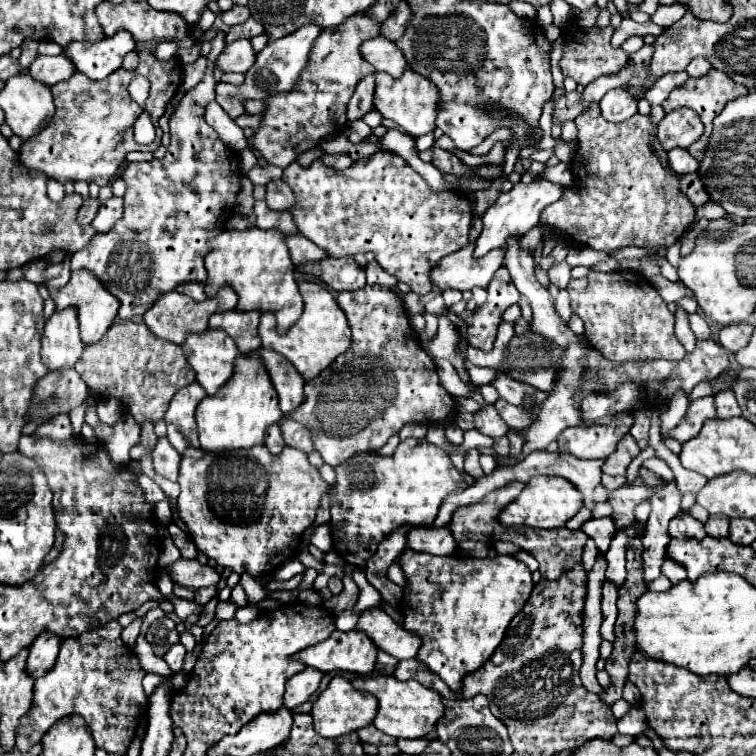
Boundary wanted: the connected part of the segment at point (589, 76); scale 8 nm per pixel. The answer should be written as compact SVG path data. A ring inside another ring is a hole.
M570 26L566 28L566 42L564 42L564 56L560 60L560 68L564 74L572 76L578 84L586 86L590 84L594 78L602 76L602 74L614 74L614 70L620 70L626 62L628 62L628 54L622 50L614 50L610 46L610 36L612 36L612 28L590 28L586 32L582 32L582 28Z

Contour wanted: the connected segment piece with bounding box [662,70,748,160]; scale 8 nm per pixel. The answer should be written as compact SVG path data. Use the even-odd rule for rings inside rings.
M710 70L708 74L704 74L704 76L700 76L700 78L688 78L682 86L674 88L674 90L670 92L670 96L664 100L662 108L664 108L664 112L670 112L670 110L676 110L676 108L680 108L680 106L686 106L686 108L692 108L692 110L700 116L700 120L702 120L702 124L704 124L704 134L700 136L700 140L696 140L696 142L688 148L688 152L690 152L696 160L702 160L704 146L706 146L706 138L710 136L714 116L722 110L722 106L728 102L728 98L738 98L738 96L742 96L742 94L746 94L746 92L748 92L746 86L740 86L740 84L732 82L732 80L730 80L726 74L722 74L720 70Z

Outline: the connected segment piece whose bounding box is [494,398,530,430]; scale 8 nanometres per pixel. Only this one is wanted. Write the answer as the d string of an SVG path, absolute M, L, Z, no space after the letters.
M498 398L498 402L494 402L496 412L500 414L500 418L514 430L526 430L526 418L530 418L530 414L526 414L522 408L508 404L506 400Z

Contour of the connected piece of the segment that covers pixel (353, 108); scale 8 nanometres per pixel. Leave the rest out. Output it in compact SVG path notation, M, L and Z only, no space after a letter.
M368 74L364 76L356 90L354 90L354 96L350 98L348 102L348 120L358 120L362 118L364 114L368 114L372 110L372 98L374 98L374 82L376 82L376 74Z

